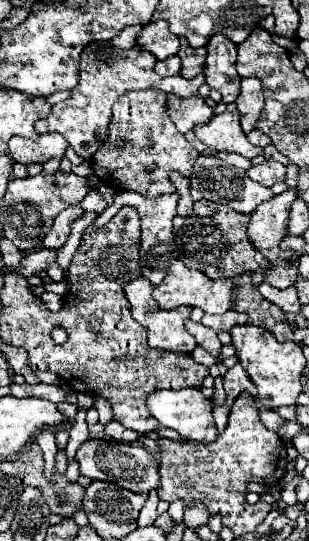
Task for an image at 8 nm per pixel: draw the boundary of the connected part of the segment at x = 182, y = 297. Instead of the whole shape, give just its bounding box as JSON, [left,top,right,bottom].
[154,261,232,313]

